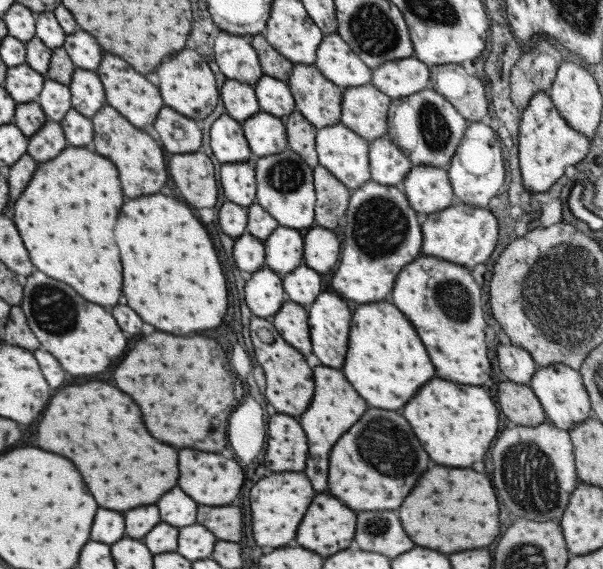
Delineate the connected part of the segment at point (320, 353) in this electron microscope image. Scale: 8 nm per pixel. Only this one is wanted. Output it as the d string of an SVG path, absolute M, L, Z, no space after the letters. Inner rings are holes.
M319 293L307 308L311 352L320 365L341 367L349 333L349 307L331 293Z

